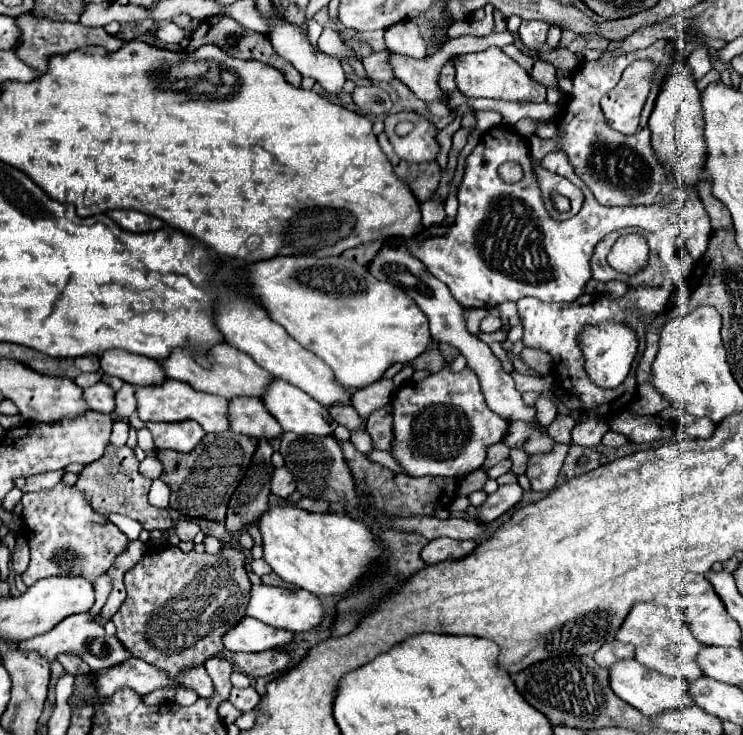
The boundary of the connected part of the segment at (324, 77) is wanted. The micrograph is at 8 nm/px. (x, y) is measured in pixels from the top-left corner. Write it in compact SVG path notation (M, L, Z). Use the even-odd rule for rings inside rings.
M281 18L271 20L269 40L279 56L289 60L301 74L315 78L329 94L339 94L345 82L345 72L337 58L323 52L313 52L305 34L299 28L285 24Z

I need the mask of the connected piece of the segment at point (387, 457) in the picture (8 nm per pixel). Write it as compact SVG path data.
M373 450L371 454L367 454L367 458L371 458L371 460L375 460L377 464L381 464L381 466L387 466L387 468L391 468L393 472L403 472L403 468L399 468L399 464L397 464L397 460L389 454L389 452L381 452L381 450Z

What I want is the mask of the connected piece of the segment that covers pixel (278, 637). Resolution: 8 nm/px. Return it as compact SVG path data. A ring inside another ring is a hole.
M247 616L225 634L223 644L229 652L261 652L261 650L283 648L291 640L293 640L293 632L271 628Z

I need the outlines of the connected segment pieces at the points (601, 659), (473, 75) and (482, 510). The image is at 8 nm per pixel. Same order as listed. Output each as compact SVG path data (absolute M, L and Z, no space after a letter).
M613 640L609 644L605 644L599 652L595 652L595 662L603 668L609 668L611 664L625 660L625 658L633 658L635 656L635 648L631 644L623 644L619 640Z
M487 48L475 54L463 54L455 58L457 88L467 98L495 98L507 102L545 102L545 86L535 82L517 62L509 60L501 48Z
M519 484L501 486L495 494L489 494L487 500L477 508L475 520L481 522L481 524L497 520L503 512L513 508L521 500L521 496L523 496L523 490L519 488Z

